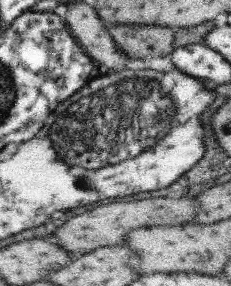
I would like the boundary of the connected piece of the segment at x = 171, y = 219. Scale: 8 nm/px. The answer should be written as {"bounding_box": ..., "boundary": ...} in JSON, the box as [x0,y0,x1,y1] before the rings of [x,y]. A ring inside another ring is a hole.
{"bounding_box":[53,197,195,253],"boundary":[[[168,197],[147,198],[127,202],[109,203],[95,206],[93,211],[81,213],[81,217],[71,217],[65,221],[65,227],[57,227],[53,231],[55,245],[65,249],[67,253],[89,253],[95,247],[107,247],[123,241],[123,237],[131,229],[149,227],[149,225],[175,225],[189,221],[195,213],[195,201],[191,199],[173,199]]]}

